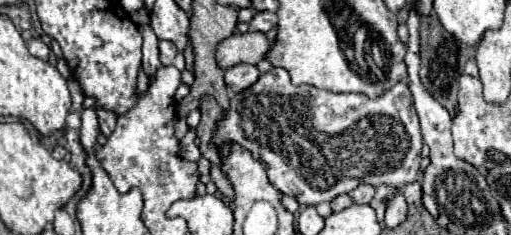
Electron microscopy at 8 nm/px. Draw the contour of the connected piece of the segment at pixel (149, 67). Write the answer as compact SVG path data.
M139 27L141 35L143 35L143 71L149 77L149 83L153 81L153 75L157 73L157 69L161 67L159 61L159 49L157 49L157 37L153 33L153 29L147 27Z

